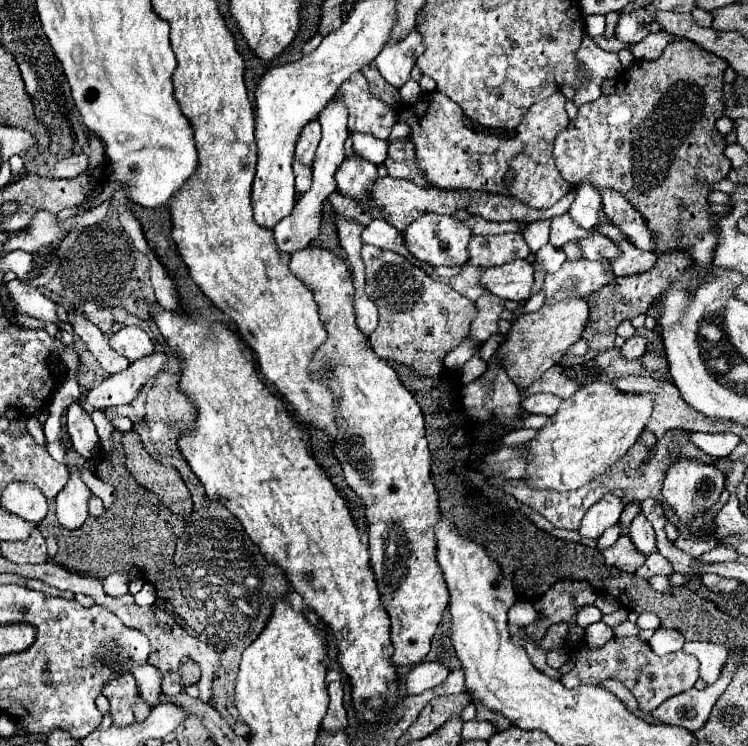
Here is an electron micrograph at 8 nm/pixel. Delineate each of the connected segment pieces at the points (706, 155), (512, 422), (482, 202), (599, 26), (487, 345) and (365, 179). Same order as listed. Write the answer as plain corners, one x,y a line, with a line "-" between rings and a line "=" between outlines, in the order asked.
677,40
677,42
671,42
669,46
665,46
663,54
657,58
657,60
649,60
649,62
635,62
631,68
623,70
619,76
617,76
617,84
615,84
615,92
611,96
601,96
593,102
587,102
579,108
575,120
569,122
569,126
557,134
555,138
555,150
553,150
553,156
555,156
555,164
561,172
561,176
571,184
571,186
577,186
579,182
591,182
595,188
613,188
617,190
619,194
623,194
643,216
645,220
649,222
649,230
653,230
657,234
657,250
655,254
663,254
665,250
673,248
673,246
681,246
681,250
689,252
693,256
693,262
697,266
703,268
703,272
707,270
709,262
713,262
713,252
715,252
715,246
717,246
717,238
719,238
719,226
717,222
713,220
713,212
711,212
711,202
709,202
709,194
713,192
713,184
721,182
727,178
729,170
731,170
731,162
729,158
725,156
725,148
727,148
727,142
725,142
725,136
715,128
715,122
723,116
723,110
725,110
725,104
723,104
723,72
727,68
727,62
723,66
723,58
715,56
715,54
709,54
707,50
701,50
697,48
695,44
691,44
689,40
=
489,364
481,377
463,385
460,392
462,408
469,412
471,420
477,420
477,422
496,420
499,424
509,424
509,426
515,426
515,428
535,428
535,430
539,430
541,426
545,426
551,420
549,416
527,416
527,420
519,418
519,400
521,400
519,390
511,382
511,378
503,370
503,366
=
469,190
473,196
473,202
469,204
467,212
479,214
485,220
497,220
497,222
507,222
507,220
519,220
519,222
535,222
541,218
553,218
561,216
569,210
575,194
573,190
559,200
559,204
547,208
547,210
533,210
525,206
519,198
509,198
509,196
495,196
495,194
485,194
485,192
475,192
=
589,15
586,17
586,33
590,37
602,36
605,31
604,15
=
495,334
495,336
491,336
487,342
483,342
483,346
479,348
479,356
481,356
481,360
487,362
487,360
495,354
499,340
503,340
503,336
501,336
501,334
=
357,154
345,158
345,162
339,166
335,174
339,194
361,202
369,210
371,218
381,218
381,208
373,206
373,200
369,198
369,188
377,178
379,178
377,166
359,158

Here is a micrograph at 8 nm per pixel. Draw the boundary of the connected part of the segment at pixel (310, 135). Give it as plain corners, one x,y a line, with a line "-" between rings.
311,120
299,136
299,142
297,142
297,148
295,148
295,158
301,164
311,166
313,160
315,160
315,150
319,146
319,140
321,140
321,126
319,126
317,120

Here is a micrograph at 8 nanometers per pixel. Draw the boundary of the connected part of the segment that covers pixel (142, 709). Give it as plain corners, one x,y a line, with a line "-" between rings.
137,696
135,704
133,704
133,714
135,714
135,720
137,720
137,722
143,722
143,720
147,718
149,710
151,710
151,706
149,706
149,704
147,704
141,696

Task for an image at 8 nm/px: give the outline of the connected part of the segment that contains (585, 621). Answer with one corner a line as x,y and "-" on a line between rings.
585,606
585,608
581,608
581,610
577,612
577,624
579,624
581,628
587,628
589,624
599,622
601,616
603,616
603,614
601,614
599,608
595,608
595,606

